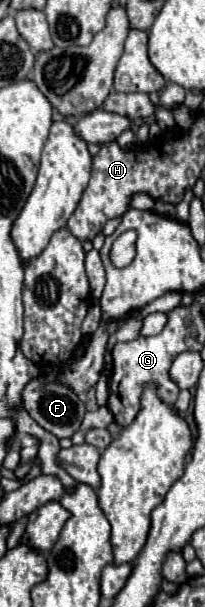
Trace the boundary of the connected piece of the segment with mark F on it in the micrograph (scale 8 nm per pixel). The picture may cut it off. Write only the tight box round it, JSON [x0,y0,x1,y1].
[21,370,87,438]

